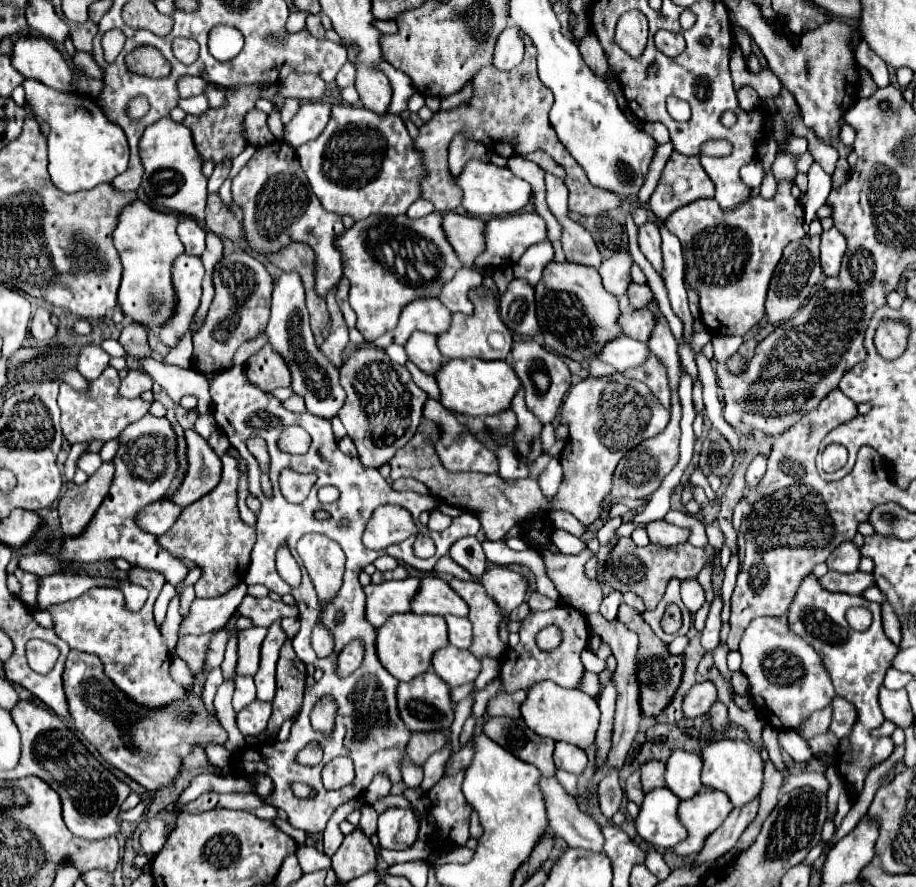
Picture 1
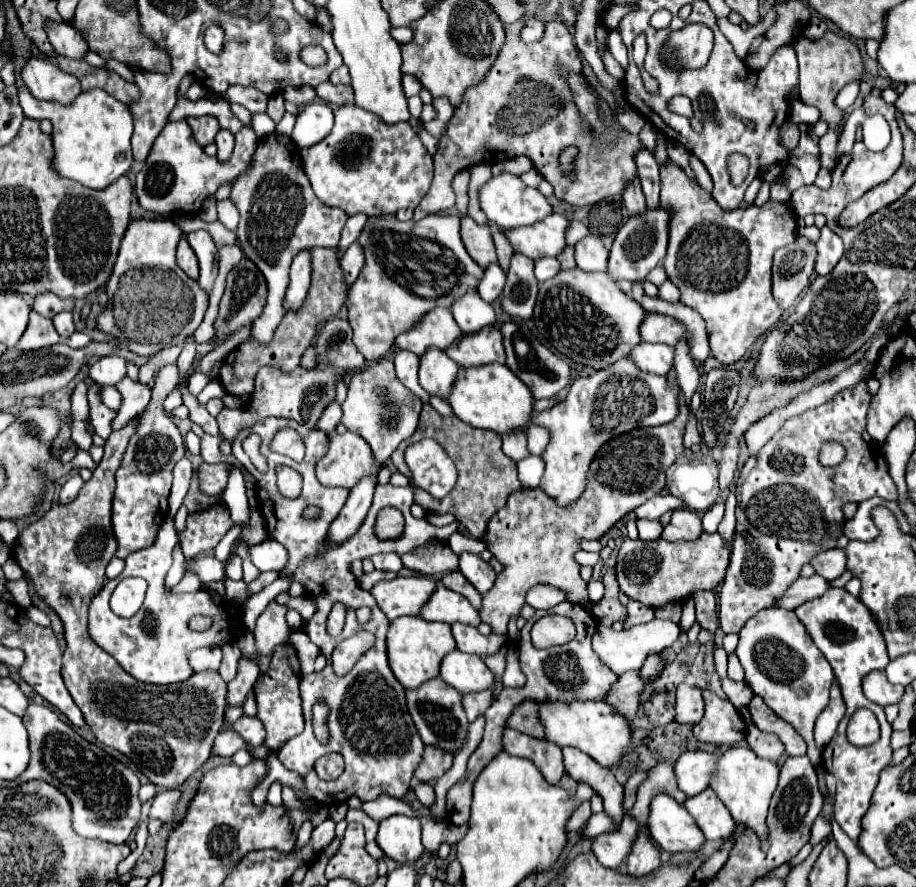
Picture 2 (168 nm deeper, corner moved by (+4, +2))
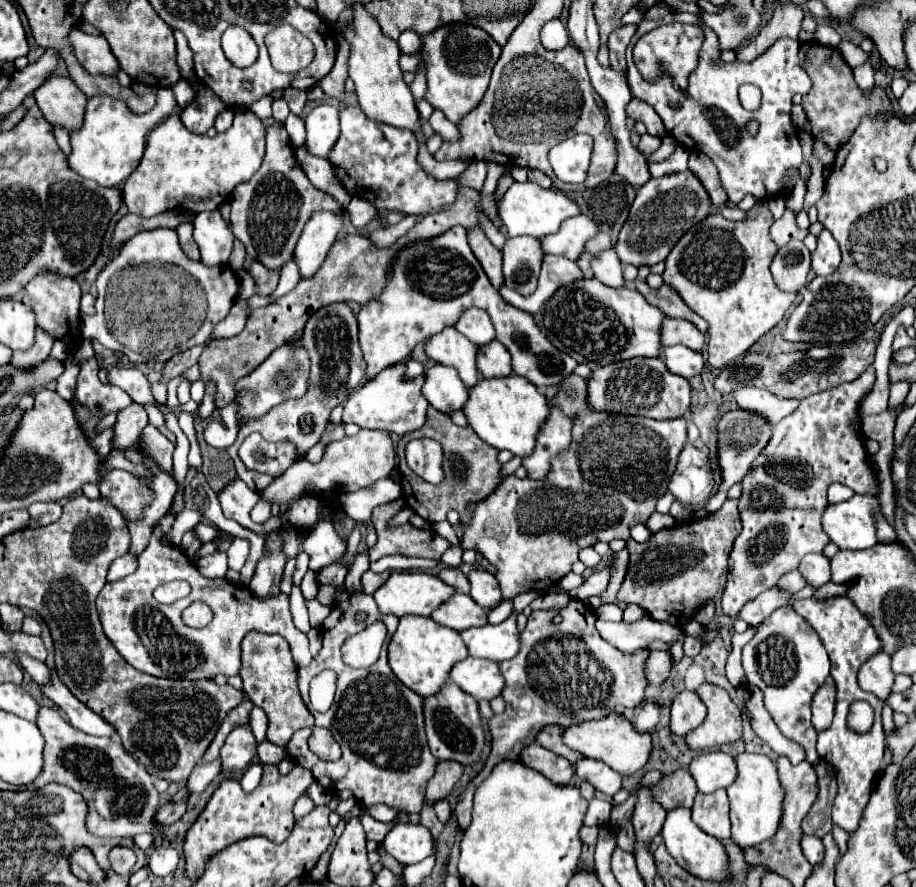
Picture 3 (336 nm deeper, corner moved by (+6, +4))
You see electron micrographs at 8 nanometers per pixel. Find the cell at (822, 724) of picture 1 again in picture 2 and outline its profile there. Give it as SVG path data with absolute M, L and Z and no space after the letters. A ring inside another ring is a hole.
M752 725L748 729L746 741L754 753L758 753L760 757L766 757L770 761L776 761L778 755L784 753L784 745L778 741L778 737L772 733L764 733L764 731L756 729L756 725Z

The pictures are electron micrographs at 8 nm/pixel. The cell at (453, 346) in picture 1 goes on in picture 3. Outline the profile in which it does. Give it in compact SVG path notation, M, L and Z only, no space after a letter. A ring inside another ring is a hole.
M494 339L488 345L480 345L478 347L478 355L476 355L476 367L484 377L502 377L502 375L510 375L512 367L510 367L510 353L506 351L506 347Z

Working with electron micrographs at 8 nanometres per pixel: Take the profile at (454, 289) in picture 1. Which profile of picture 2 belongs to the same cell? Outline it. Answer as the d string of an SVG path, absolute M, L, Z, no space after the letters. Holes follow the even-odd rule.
M470 289L464 297L456 299L450 311L464 333L476 333L488 325L496 325L496 313L492 305L484 303L474 289Z

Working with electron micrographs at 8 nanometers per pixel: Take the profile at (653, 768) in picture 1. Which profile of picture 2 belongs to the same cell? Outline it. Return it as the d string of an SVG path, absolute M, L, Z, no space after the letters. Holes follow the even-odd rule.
M660 763L648 771L648 779L640 785L634 807L628 809L626 813L630 817L636 817L636 821L640 825L644 825L644 821L648 821L648 805L652 803L652 797L656 797L658 793L666 793L666 795L674 797L678 803L684 803L688 799L686 793L682 793L676 785L676 775L674 775L672 763Z

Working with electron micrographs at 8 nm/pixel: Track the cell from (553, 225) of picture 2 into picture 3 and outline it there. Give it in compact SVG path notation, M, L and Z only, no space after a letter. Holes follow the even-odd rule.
M576 215L562 221L560 229L552 235L540 239L544 255L562 255L566 259L576 261L578 255L584 251L584 243L598 233L594 221L586 215Z

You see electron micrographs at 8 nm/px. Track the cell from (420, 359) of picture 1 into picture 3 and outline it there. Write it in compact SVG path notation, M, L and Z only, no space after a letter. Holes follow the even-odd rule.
M440 363L426 369L422 393L434 409L444 413L462 409L462 403L466 403L466 385L458 377L458 371Z

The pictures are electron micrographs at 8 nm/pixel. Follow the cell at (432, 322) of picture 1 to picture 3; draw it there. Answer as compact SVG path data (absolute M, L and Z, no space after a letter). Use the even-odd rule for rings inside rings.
M444 327L440 333L426 339L424 353L428 359L456 367L460 379L466 387L474 387L478 383L480 373L476 369L476 351L478 345L470 343L456 327Z

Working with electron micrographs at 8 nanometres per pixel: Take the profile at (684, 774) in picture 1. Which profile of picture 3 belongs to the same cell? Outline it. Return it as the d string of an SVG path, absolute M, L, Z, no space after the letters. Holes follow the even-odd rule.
M704 751L690 763L690 775L700 793L726 789L736 779L734 757L722 751Z

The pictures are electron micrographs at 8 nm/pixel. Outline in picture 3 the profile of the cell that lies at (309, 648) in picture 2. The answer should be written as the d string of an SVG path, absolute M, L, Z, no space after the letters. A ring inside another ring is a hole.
M162 525L154 527L154 533L150 537L148 547L138 555L138 569L124 577L118 579L114 583L106 583L104 589L98 595L96 601L98 607L98 615L100 615L100 623L102 629L106 633L106 637L112 641L112 645L118 649L118 653L138 671L154 675L154 677L168 677L168 679L212 679L214 675L222 673L222 675L236 675L240 669L240 643L244 639L246 633L250 631L260 631L260 633L278 633L282 635L292 649L292 656L298 667L308 667L312 661L312 655L308 651L308 637L298 631L294 627L290 609L288 609L288 599L280 597L270 597L270 599L254 599L254 595L250 595L250 591L246 587L240 585L232 585L226 579L206 579L198 573L196 565L182 555L182 551L178 547L168 545L166 541L162 541ZM174 579L186 579L192 585L192 591L188 597L172 603L172 605L162 605L158 603L152 593L158 585L174 581ZM194 601L202 601L206 603L212 611L214 611L214 619L210 625L202 627L202 629L190 629L182 623L182 611L194 603Z

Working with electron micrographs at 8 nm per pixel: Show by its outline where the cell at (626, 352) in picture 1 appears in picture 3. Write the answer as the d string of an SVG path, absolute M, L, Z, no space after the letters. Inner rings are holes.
M672 345L672 347L662 347L662 361L668 371L674 375L682 375L690 379L692 375L698 375L704 369L704 357L702 353L690 351L688 347L682 345Z

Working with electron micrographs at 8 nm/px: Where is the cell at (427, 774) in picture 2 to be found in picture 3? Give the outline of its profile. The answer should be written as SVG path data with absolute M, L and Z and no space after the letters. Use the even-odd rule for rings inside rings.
M438 761L436 763L436 773L434 777L428 781L426 787L426 801L432 805L438 799L446 799L454 785L458 783L462 775L462 765L454 763L454 761Z

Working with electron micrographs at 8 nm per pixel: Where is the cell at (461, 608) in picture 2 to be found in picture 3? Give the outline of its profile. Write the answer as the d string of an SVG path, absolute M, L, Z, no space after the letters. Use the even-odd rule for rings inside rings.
M454 593L430 617L436 623L446 625L454 631L464 631L468 627L486 625L486 615L488 615L488 611L484 607L480 607L478 603L474 603L474 599L470 595Z

